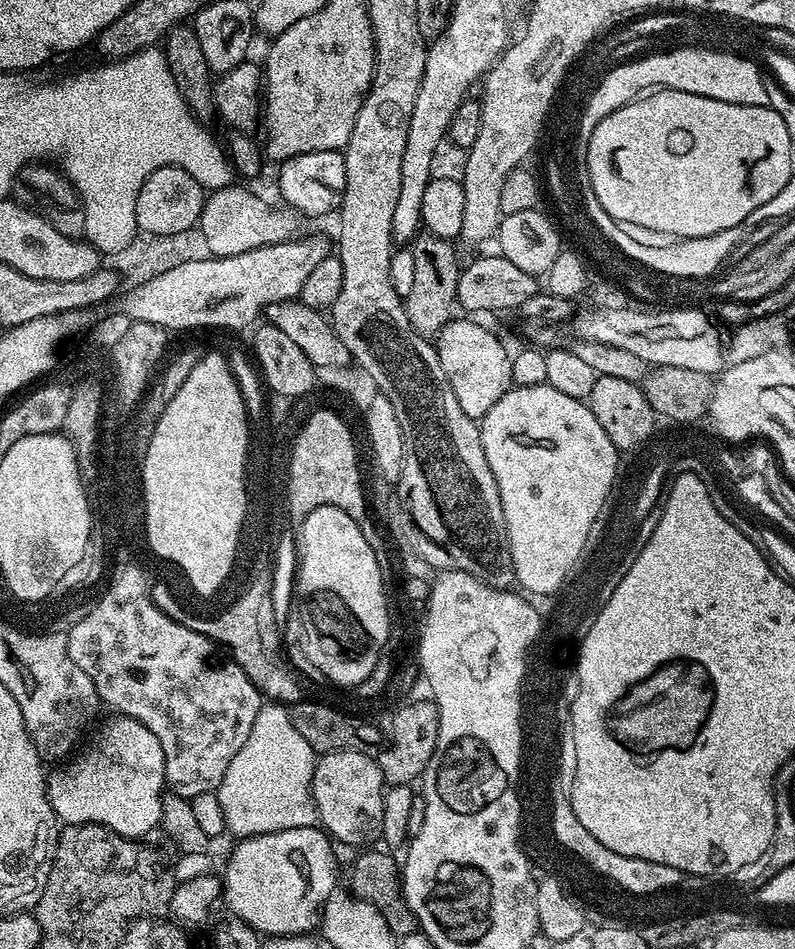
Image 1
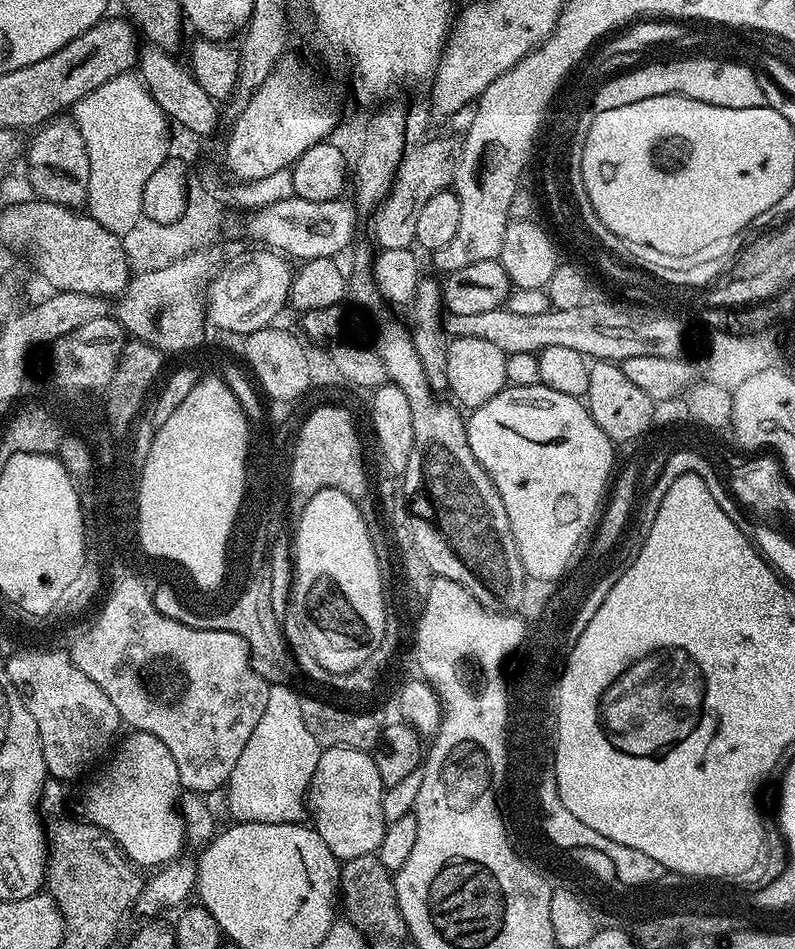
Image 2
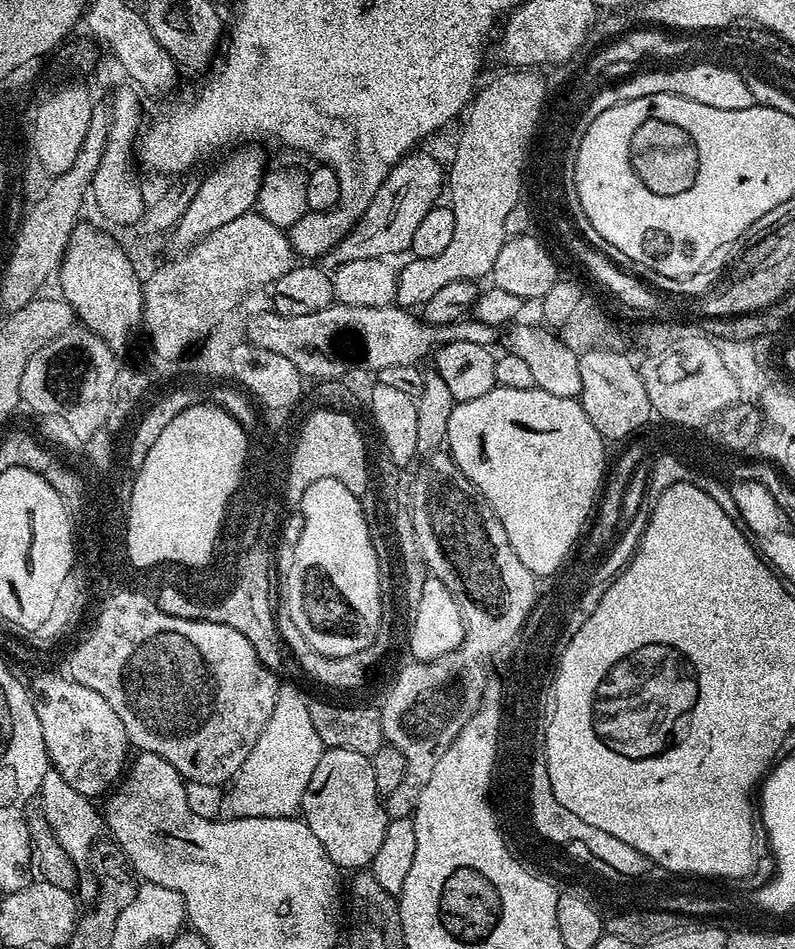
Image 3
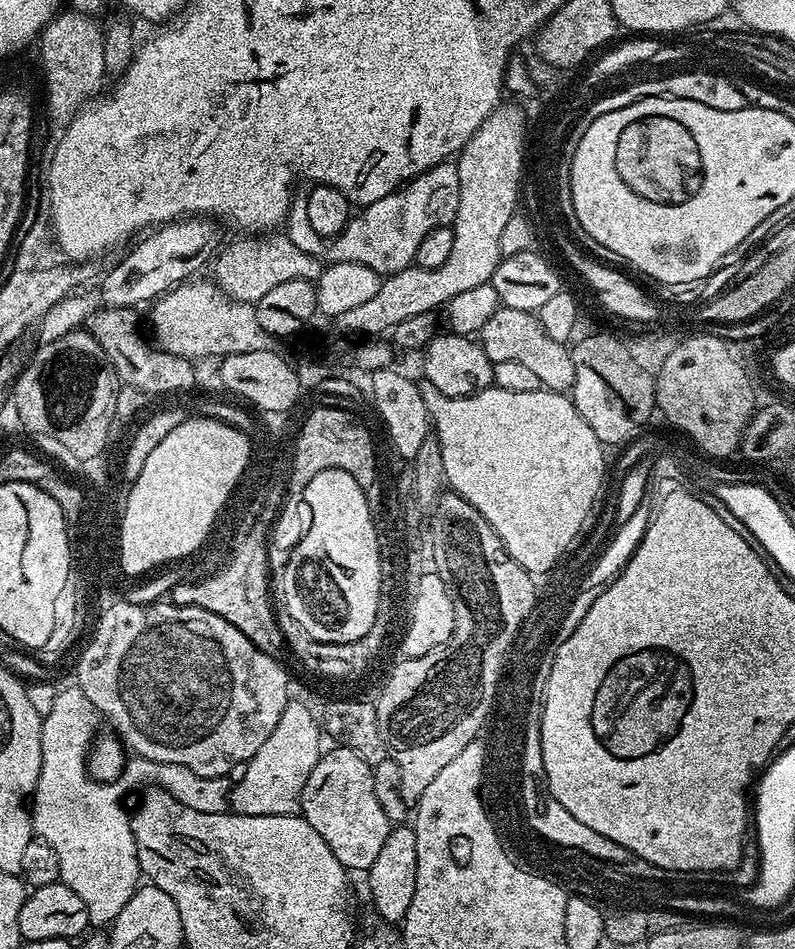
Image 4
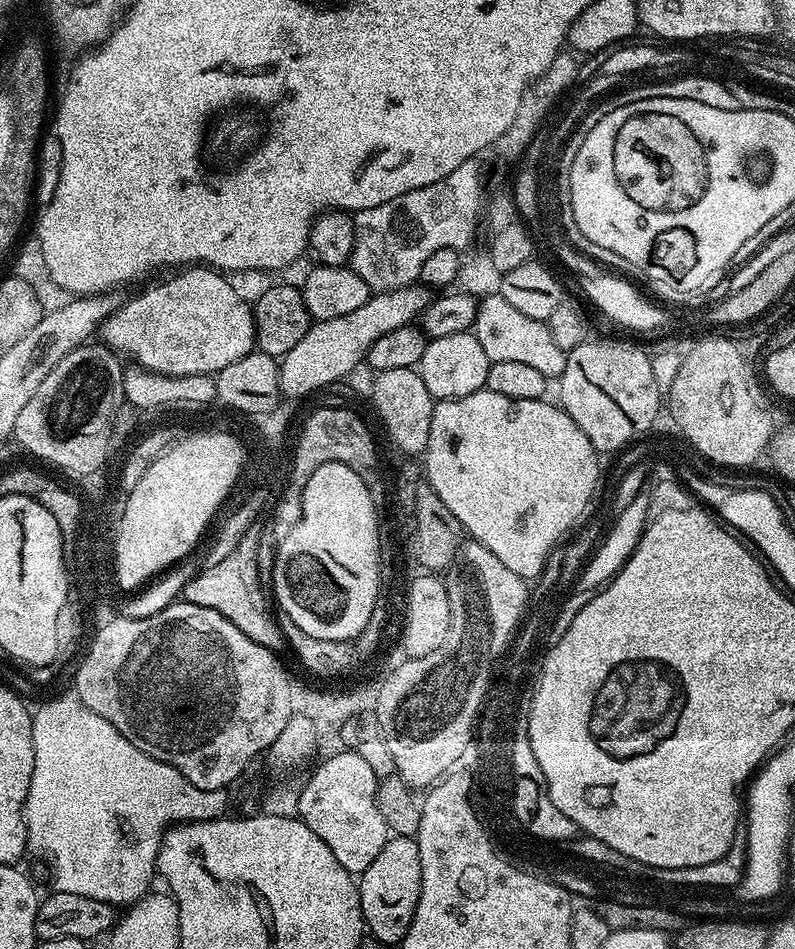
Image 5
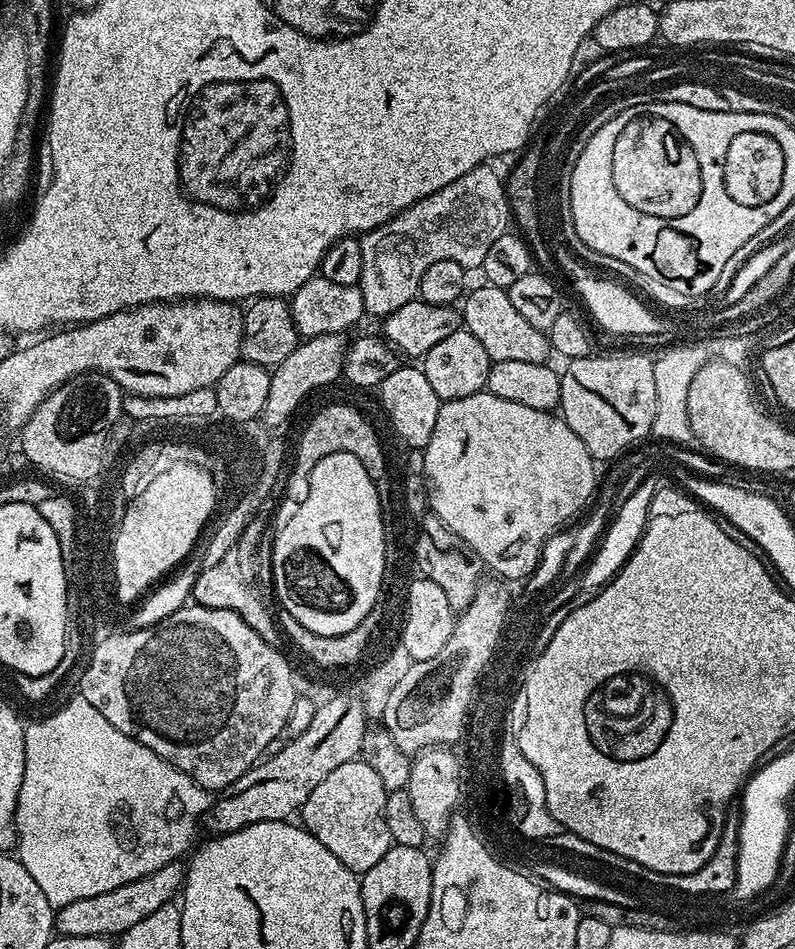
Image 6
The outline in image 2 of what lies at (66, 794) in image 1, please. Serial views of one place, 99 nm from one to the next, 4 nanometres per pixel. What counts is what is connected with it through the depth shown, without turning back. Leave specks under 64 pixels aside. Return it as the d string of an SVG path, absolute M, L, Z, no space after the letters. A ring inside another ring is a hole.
M135 730L127 734L129 736L124 741L119 741L120 749L118 744L115 749L116 757L109 762L108 769L85 790L83 819L107 832L134 865L141 869L156 870L165 864L173 863L179 857L176 855L186 848L184 820L178 807L182 796L178 762L174 762L174 754L166 750L166 742L154 738L154 734Z

